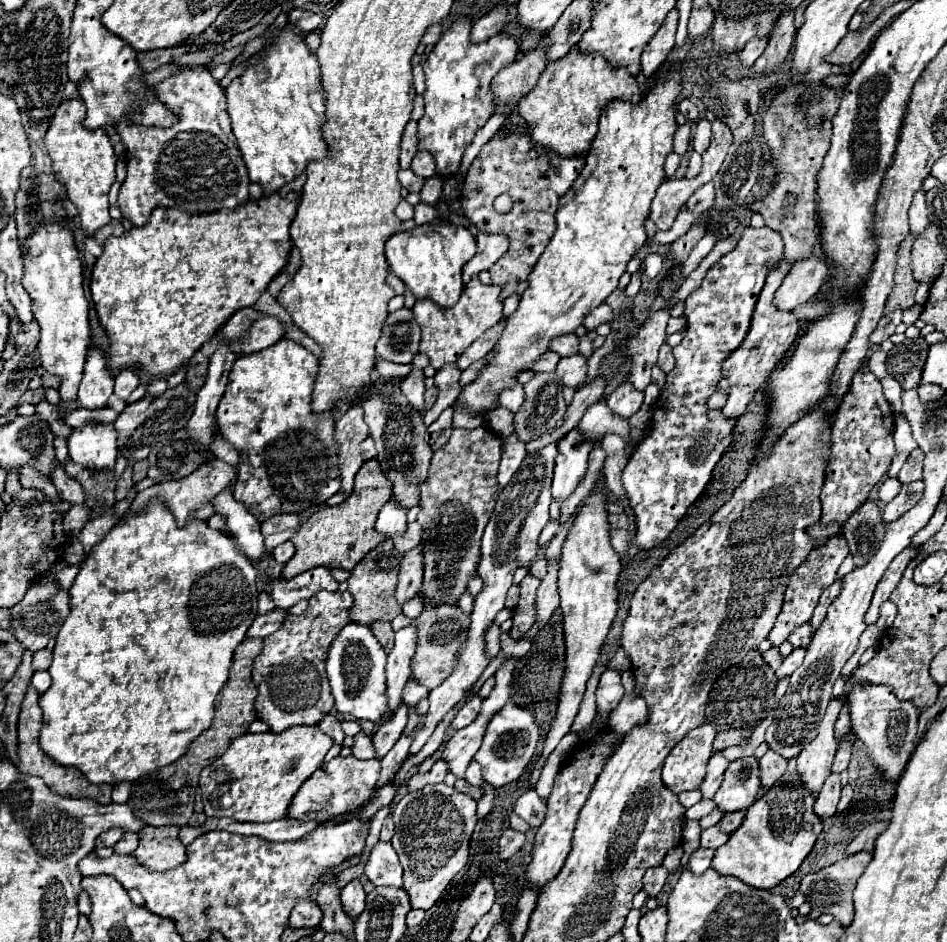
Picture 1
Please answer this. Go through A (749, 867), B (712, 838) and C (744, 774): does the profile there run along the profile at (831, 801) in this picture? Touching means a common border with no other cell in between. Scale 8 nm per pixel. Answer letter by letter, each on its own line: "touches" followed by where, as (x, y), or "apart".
A: touches (814, 810)
B: apart
C: apart

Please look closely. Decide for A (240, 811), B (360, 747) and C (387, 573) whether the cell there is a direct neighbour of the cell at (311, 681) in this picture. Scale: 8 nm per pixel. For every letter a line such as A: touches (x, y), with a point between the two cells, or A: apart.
A: touches (292, 726)
B: apart
C: touches (350, 606)

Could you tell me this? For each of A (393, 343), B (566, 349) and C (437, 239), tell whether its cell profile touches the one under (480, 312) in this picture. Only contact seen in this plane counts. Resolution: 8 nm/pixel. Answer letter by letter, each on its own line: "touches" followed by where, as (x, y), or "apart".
A: touches (418, 328)
B: apart
C: touches (440, 306)

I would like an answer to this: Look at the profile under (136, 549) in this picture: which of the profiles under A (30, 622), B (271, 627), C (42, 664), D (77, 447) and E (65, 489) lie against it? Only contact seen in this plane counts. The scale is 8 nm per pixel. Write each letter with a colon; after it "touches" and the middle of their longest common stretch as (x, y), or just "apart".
A: touches (67, 614)
B: touches (251, 625)
C: touches (51, 660)
D: apart
E: apart

